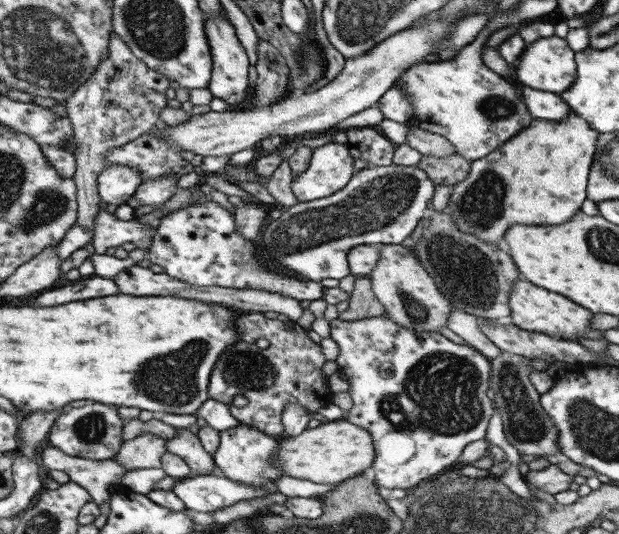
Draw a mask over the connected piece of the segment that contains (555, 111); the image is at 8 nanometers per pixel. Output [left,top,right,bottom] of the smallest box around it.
[521,85,572,121]

